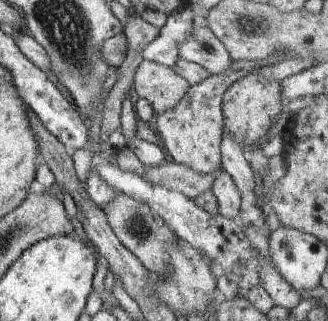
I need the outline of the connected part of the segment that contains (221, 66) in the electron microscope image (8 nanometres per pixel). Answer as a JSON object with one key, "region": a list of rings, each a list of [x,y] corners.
{"region":[[[199,20],[194,24],[192,36],[181,45],[179,56],[184,57],[187,61],[194,61],[204,68],[208,69],[210,75],[219,75],[225,73],[231,68],[234,60],[230,56],[225,44],[206,26],[199,25]]]}

